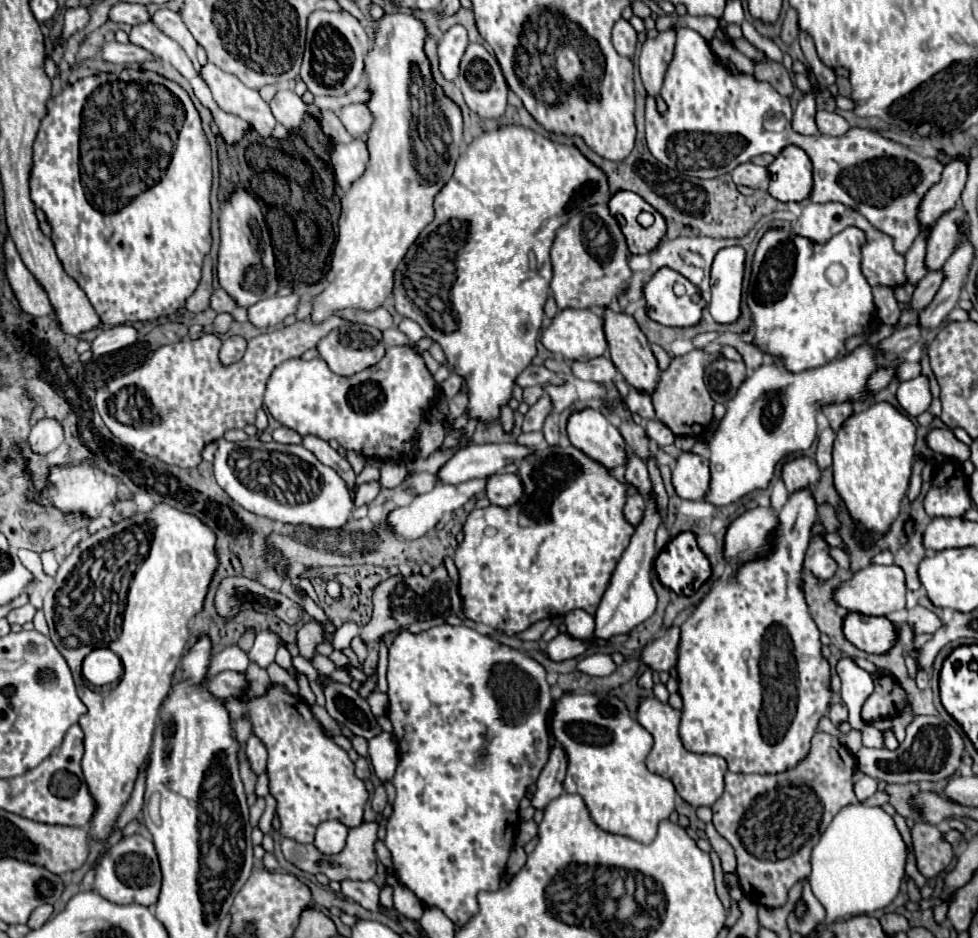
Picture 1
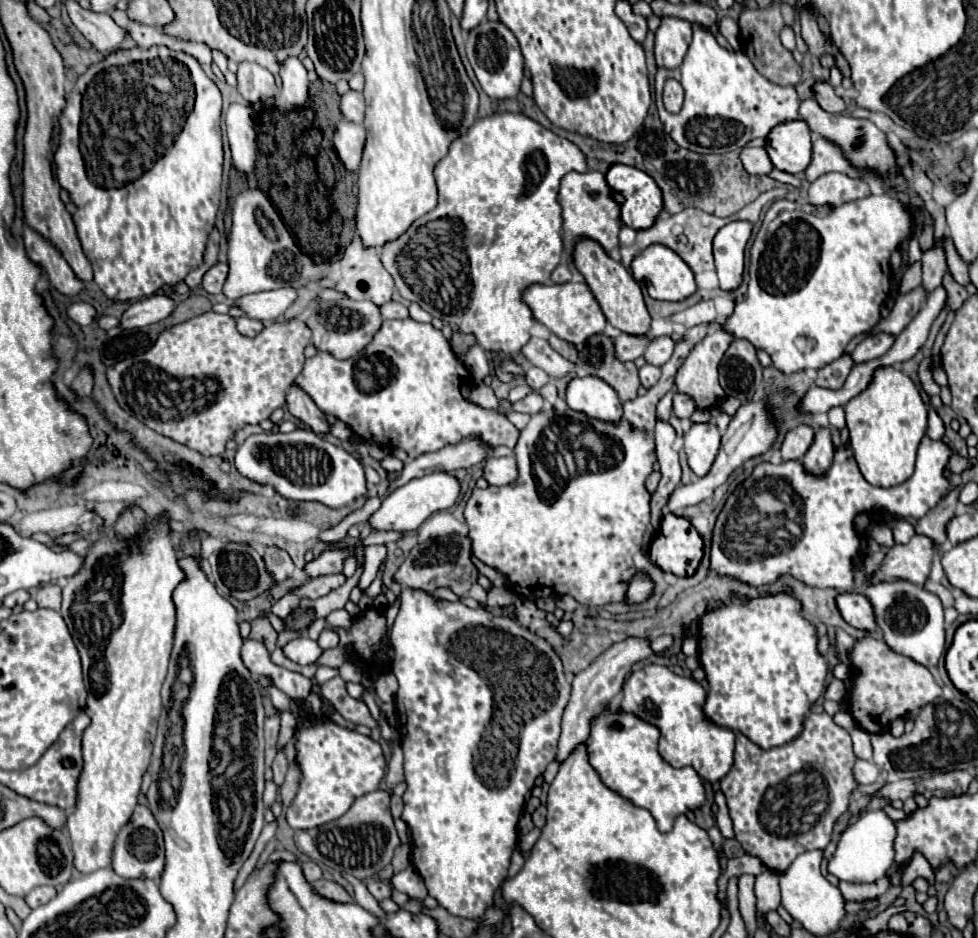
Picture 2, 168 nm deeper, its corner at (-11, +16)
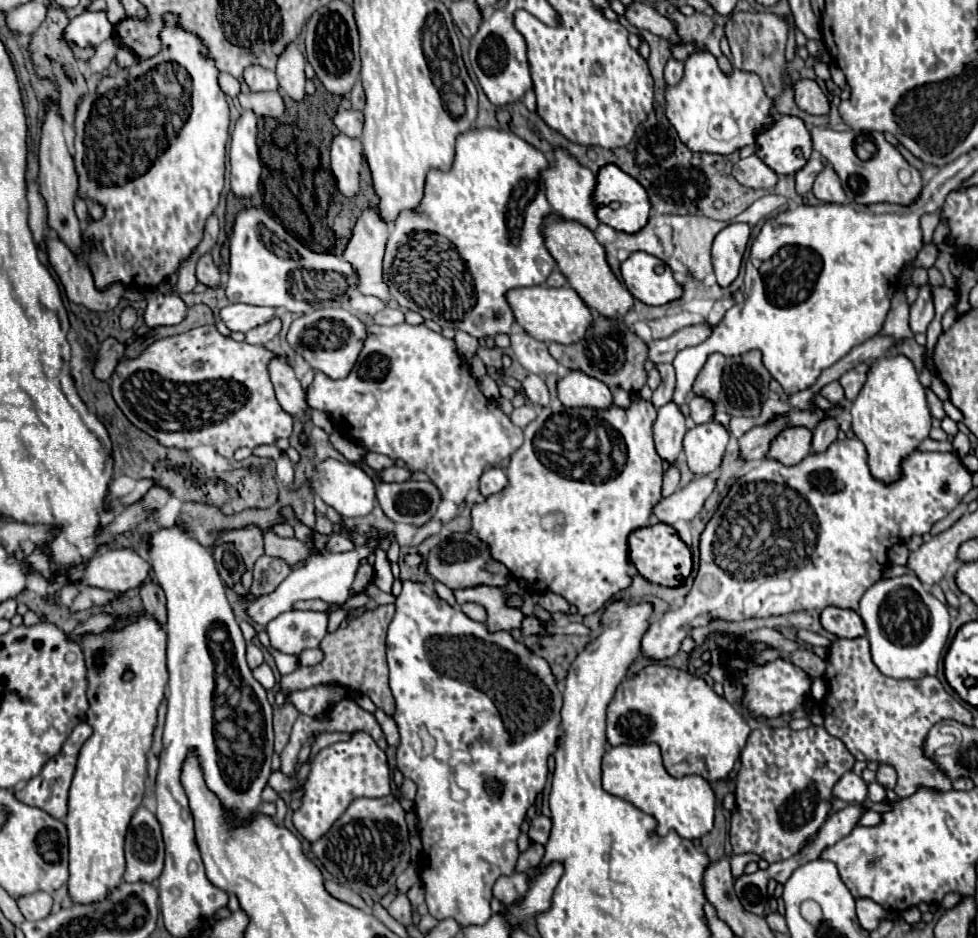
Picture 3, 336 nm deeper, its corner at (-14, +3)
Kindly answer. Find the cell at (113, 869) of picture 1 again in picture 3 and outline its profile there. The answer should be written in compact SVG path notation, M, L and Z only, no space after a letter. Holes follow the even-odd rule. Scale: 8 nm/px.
M143 805L135 811L125 837L127 869L123 879L129 883L155 881L163 871L163 839L159 821Z

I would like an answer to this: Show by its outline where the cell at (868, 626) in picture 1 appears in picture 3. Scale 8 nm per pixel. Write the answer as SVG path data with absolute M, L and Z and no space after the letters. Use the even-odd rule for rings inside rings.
M825 607L821 611L821 625L835 637L861 637L865 635L865 625L857 611L841 607Z

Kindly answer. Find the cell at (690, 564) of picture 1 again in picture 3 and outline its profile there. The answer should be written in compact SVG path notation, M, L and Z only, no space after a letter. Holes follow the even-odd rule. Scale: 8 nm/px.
M665 523L635 529L635 533L627 537L627 545L629 545L629 561L635 565L639 575L643 575L653 583L659 583L665 587L677 587L689 577L693 569L689 547L679 539L675 529Z

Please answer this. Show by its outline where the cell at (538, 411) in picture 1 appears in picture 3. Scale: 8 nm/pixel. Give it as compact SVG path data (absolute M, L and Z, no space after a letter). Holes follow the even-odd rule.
M523 405L519 409L513 409L513 413L511 413L511 421L521 429L525 429L535 417L537 417L537 411L531 405Z

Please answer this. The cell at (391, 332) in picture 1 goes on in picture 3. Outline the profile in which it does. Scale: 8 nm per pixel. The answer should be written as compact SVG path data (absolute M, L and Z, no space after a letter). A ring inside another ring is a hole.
M385 307L383 311L379 311L379 313L373 315L373 321L379 323L379 325L399 325L405 319L403 319L403 311L401 309L397 309L397 307Z

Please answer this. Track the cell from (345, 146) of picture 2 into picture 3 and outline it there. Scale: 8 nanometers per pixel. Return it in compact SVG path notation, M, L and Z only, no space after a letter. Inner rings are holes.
M337 135L331 143L331 171L339 191L345 197L357 195L361 165L363 165L363 149L359 139Z

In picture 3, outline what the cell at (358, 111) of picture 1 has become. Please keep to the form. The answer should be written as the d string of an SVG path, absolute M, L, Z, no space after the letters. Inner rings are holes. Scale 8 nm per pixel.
M337 111L337 115L333 117L333 123L337 125L337 129L347 135L347 137L353 137L353 139L359 139L361 133L363 133L363 113L361 111Z

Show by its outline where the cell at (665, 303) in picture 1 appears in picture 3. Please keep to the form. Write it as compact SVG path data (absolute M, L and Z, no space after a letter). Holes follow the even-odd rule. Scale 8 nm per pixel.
M631 253L621 263L621 277L629 293L647 305L665 305L681 297L681 285L673 279L671 269L649 253Z

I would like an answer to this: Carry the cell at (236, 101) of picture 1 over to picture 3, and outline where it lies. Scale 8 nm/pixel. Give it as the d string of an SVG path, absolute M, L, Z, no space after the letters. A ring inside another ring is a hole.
M249 65L243 71L243 77L247 85L251 87L251 91L277 91L279 89L275 73L269 69L263 69L261 65Z

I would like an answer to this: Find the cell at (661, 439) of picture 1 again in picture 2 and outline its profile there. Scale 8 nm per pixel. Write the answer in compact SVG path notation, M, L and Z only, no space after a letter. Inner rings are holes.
M676 392L674 400L672 400L672 408L674 408L674 416L678 416L680 420L684 420L684 418L692 416L692 412L696 410L696 404L694 404L694 400L690 396Z

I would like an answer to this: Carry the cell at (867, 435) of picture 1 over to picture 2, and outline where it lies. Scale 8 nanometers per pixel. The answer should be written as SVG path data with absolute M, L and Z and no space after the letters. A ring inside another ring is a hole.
M878 368L870 386L854 396L846 406L850 446L862 476L880 488L890 488L908 480L914 472L916 450L926 436L928 410L916 384L896 368Z

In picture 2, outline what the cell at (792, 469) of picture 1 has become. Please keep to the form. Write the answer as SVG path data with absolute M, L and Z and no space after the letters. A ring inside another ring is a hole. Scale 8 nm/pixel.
M798 426L790 430L782 442L780 454L784 460L802 460L804 452L812 446L814 440L814 430L810 426Z

